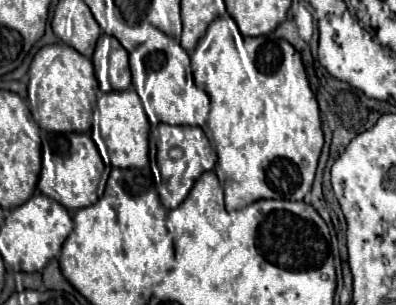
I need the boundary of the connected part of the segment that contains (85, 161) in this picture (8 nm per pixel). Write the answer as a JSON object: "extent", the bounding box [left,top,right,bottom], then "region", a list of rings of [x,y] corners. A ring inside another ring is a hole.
{"extent":[38,131,104,209],"region":[[[42,131],[42,173],[38,181],[40,193],[58,201],[66,209],[82,209],[92,205],[98,195],[98,181],[104,171],[102,157],[96,149],[96,143],[86,133],[50,133]]]}

